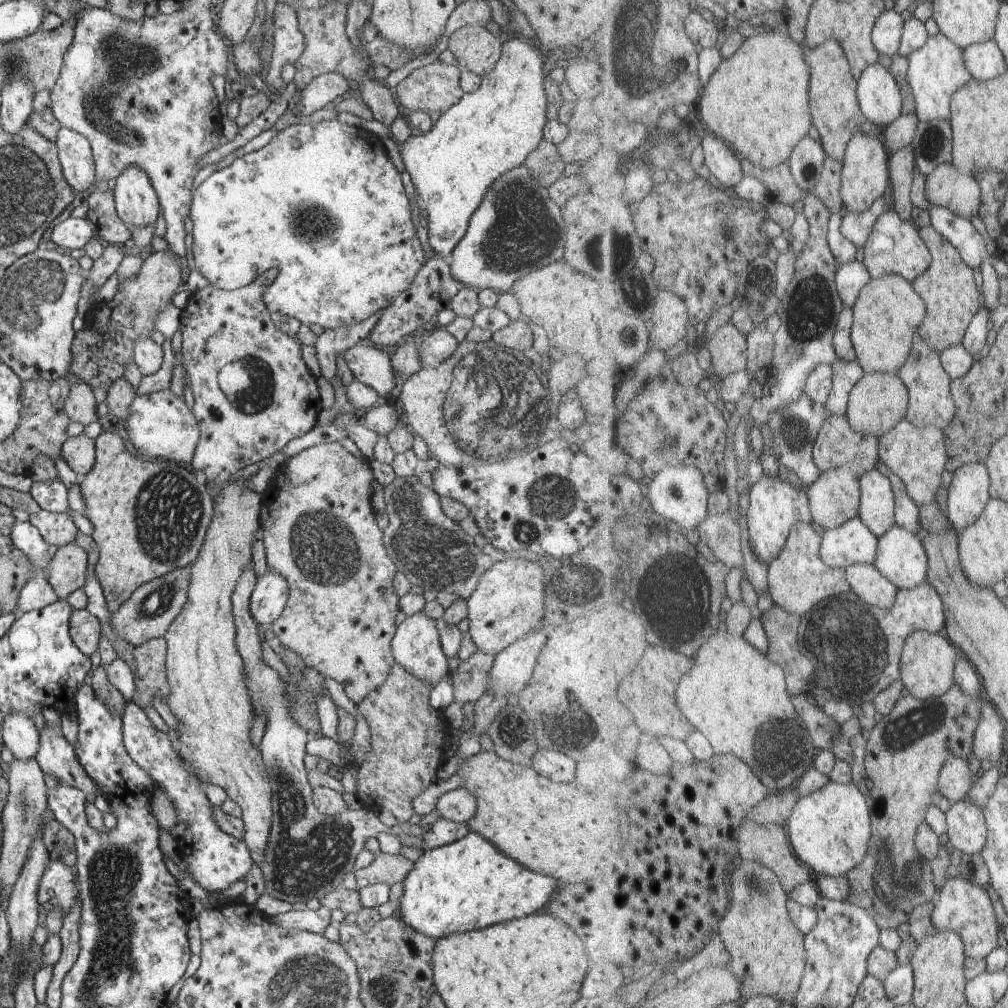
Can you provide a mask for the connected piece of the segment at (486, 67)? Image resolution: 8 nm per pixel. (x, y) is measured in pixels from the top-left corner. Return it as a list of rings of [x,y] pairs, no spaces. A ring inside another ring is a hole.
[[[461,26],[449,39],[455,63],[464,70],[483,77],[494,70],[501,57],[503,42],[485,26]]]

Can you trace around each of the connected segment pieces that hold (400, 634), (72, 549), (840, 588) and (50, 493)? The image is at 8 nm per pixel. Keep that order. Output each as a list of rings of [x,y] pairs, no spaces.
[[[422,611],[407,616],[406,620],[398,625],[391,640],[391,653],[396,664],[400,664],[406,672],[416,676],[418,680],[430,682],[430,686],[450,676],[448,659],[440,646],[436,619],[426,616]]]
[[[76,542],[58,547],[46,568],[46,578],[60,599],[86,584],[87,552]]]
[[[802,521],[795,526],[782,556],[771,564],[770,584],[775,604],[804,616],[807,612],[814,609],[816,605],[819,605],[820,602],[826,600],[826,598],[853,591],[852,583],[848,578],[848,569],[830,566],[824,560],[822,556],[824,541],[824,532],[816,526],[815,522]]]
[[[61,480],[34,481],[30,493],[41,509],[53,513],[69,513],[69,493]]]

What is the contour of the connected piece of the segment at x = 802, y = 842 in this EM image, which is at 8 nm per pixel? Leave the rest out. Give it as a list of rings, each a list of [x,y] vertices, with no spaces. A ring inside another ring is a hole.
[[[830,782],[814,794],[802,797],[788,828],[796,852],[817,874],[848,876],[849,871],[864,862],[871,852],[875,823],[867,794],[860,784]]]

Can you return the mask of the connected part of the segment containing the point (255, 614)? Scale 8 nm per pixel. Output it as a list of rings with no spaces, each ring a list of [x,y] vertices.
[[[268,569],[266,574],[258,576],[256,586],[249,598],[249,609],[252,618],[261,630],[266,629],[280,618],[288,597],[288,583],[280,574]]]

